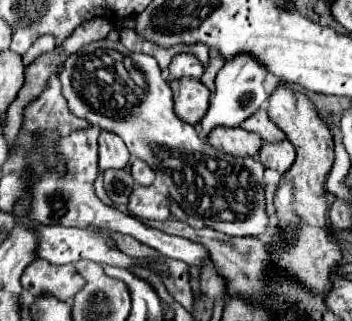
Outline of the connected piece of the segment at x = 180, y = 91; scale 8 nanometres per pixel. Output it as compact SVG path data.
M180 78L170 82L170 88L174 92L174 114L196 126L208 110L210 90L198 78Z

